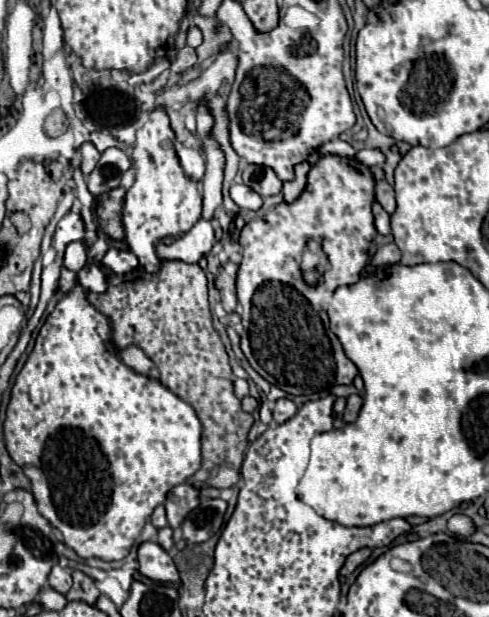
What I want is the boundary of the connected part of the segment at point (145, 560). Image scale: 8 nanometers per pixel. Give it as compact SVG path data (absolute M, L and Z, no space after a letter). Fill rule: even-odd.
M144 541L138 545L138 563L140 573L152 581L162 583L178 583L178 571L172 557L152 541Z

